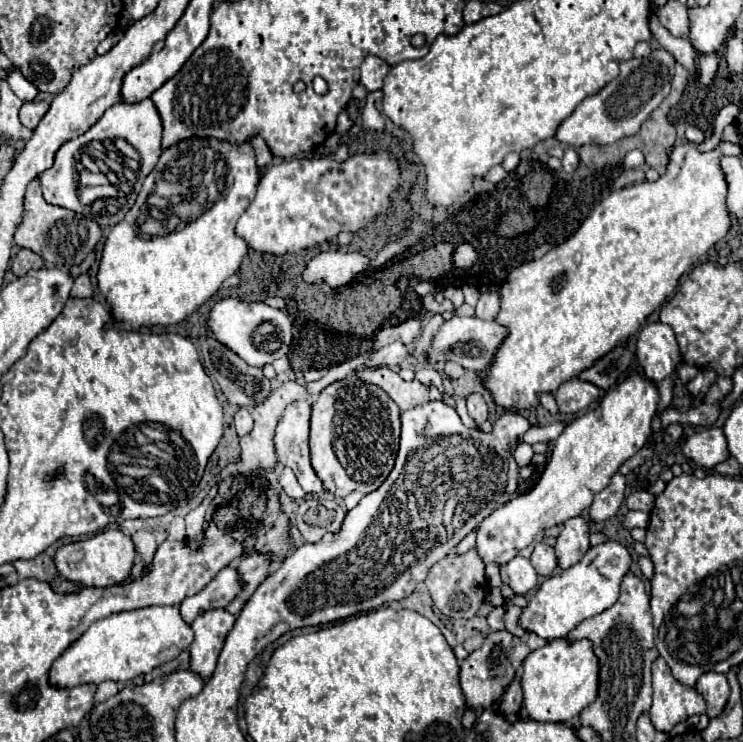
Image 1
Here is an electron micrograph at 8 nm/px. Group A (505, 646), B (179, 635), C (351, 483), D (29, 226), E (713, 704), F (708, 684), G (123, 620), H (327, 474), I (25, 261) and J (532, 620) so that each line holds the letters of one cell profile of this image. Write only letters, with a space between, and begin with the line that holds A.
A
B G
C H
D
E F
I
J

